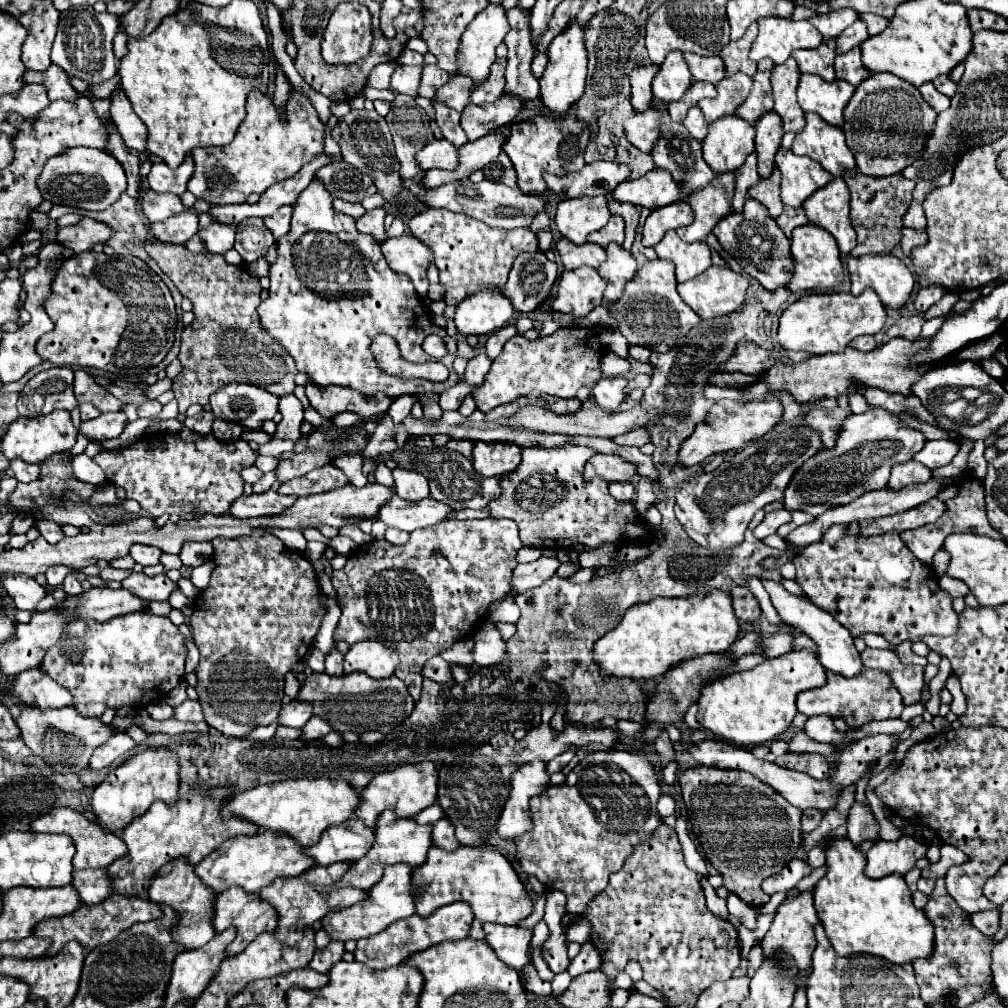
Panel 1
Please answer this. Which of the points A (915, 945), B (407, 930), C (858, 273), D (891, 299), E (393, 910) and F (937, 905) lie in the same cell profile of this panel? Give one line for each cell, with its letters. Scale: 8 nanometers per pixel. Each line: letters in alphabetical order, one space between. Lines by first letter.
A
B
C D
E
F

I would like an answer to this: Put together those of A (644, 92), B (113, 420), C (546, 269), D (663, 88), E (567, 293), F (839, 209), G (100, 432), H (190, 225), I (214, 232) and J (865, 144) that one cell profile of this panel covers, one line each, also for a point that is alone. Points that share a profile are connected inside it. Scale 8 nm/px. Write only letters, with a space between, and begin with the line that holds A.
A
B G
C
D
E
F
H
I
J

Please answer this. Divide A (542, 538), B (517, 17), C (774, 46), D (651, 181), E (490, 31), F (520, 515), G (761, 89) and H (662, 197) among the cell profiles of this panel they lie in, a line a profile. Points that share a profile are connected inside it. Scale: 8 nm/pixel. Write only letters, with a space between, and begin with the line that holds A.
A F
B
C
D H
E
G

